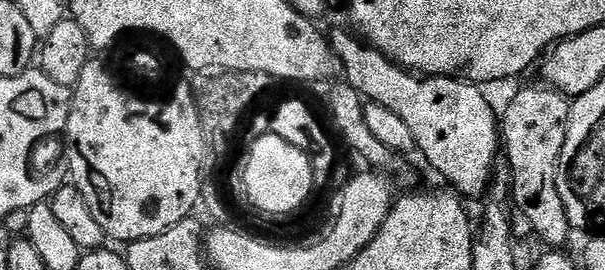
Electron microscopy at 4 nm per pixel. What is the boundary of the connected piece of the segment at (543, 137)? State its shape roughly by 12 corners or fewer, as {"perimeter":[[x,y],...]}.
{"perimeter":[[525,88],[499,131],[511,200],[561,250],[571,229],[557,171],[570,101]]}

